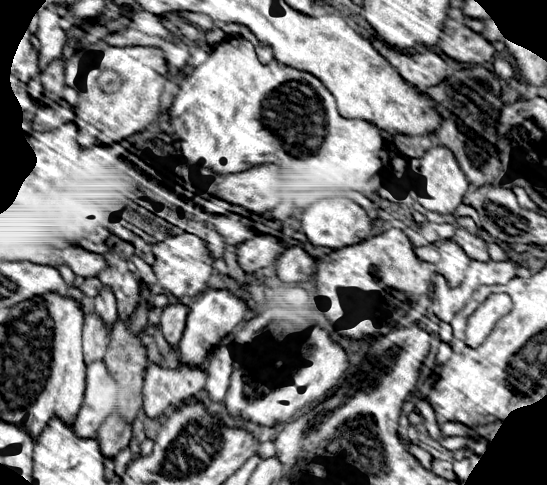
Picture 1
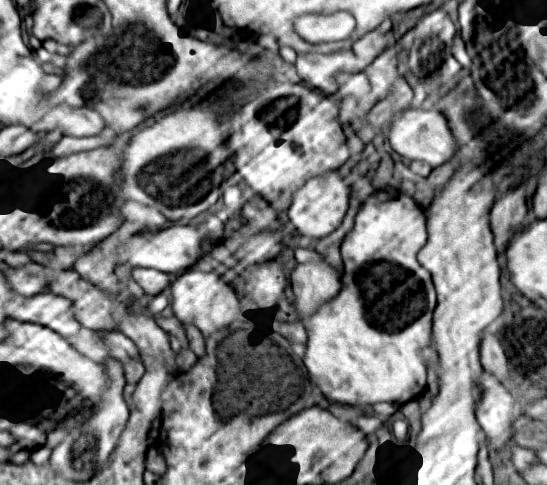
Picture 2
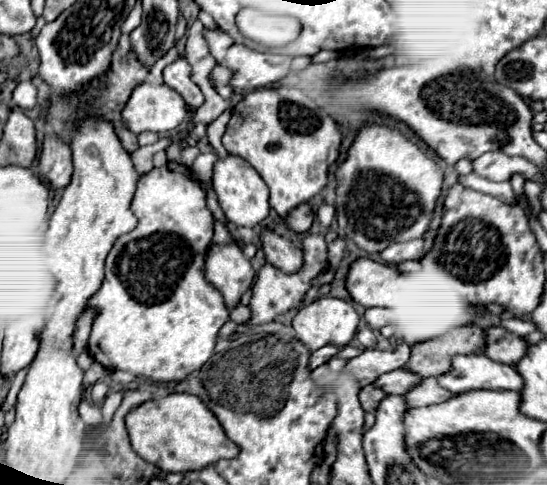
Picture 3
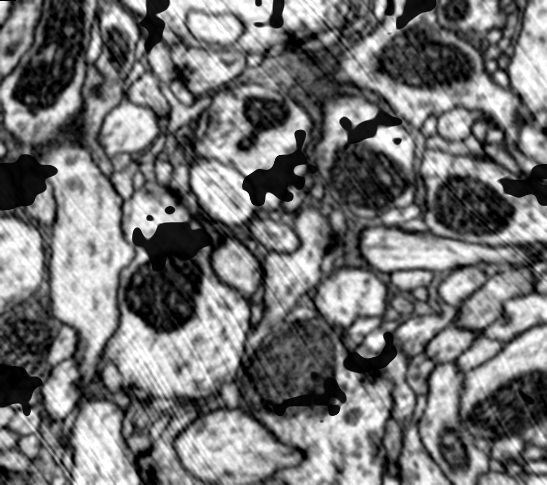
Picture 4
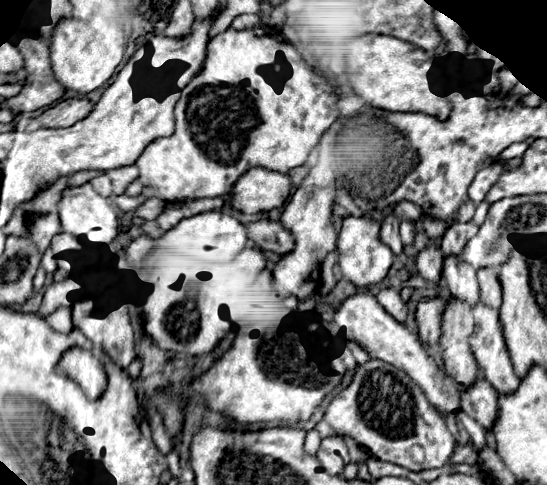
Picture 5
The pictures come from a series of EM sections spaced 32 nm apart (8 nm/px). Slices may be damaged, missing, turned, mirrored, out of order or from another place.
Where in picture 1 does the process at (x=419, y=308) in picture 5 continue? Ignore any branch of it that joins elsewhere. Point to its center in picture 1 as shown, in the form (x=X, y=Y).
(x=159, y=389)

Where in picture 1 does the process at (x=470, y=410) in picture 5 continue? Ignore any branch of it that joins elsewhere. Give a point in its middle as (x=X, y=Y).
(x=114, y=433)

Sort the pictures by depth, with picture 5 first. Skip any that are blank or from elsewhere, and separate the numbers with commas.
5, 4, 3, 2, 1

